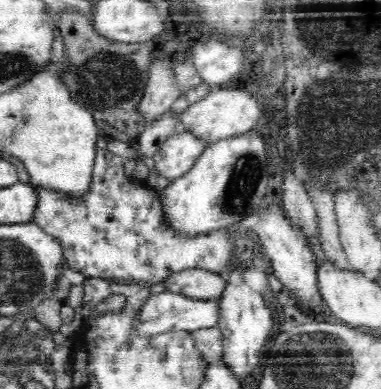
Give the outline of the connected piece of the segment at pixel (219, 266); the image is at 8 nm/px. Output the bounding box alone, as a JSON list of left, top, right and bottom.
[31,148,235,283]

